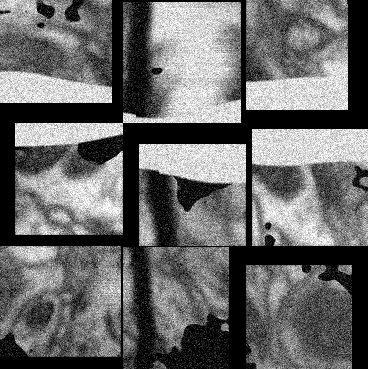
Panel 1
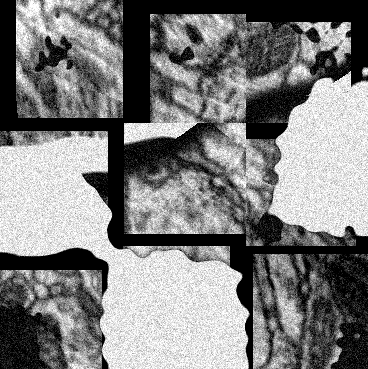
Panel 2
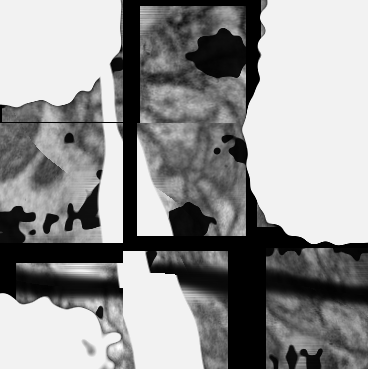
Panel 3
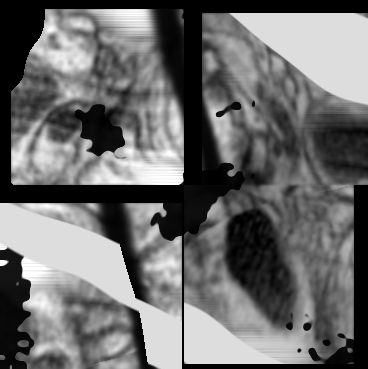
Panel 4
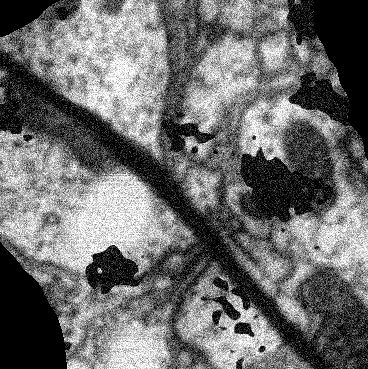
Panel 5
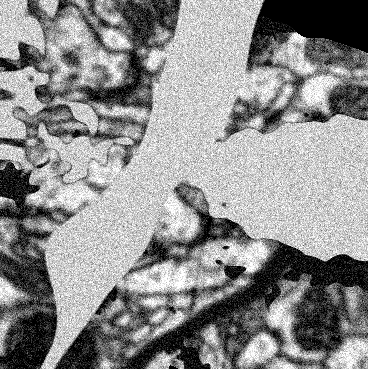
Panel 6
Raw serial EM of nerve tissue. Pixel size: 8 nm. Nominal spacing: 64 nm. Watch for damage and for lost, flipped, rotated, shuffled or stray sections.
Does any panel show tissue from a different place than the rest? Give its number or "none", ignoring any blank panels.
5

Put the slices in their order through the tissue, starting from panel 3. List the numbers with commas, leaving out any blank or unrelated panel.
3, 1, 4, 6, 2

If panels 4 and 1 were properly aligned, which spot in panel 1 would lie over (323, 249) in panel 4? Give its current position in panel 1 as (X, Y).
(289, 58)

